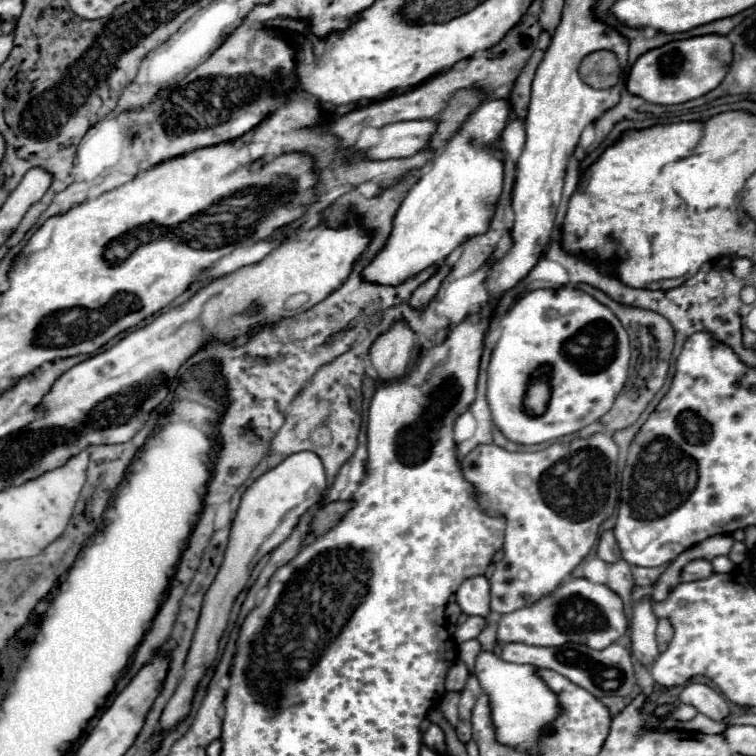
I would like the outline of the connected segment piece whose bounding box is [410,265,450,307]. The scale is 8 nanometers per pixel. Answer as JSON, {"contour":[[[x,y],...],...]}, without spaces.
{"contour":[[[442,265],[442,267],[436,271],[436,275],[432,275],[426,283],[422,283],[422,285],[412,293],[410,305],[414,305],[414,307],[424,307],[428,301],[432,301],[434,295],[438,293],[440,283],[446,279],[448,273],[450,273],[450,267],[448,267],[448,265]]]}

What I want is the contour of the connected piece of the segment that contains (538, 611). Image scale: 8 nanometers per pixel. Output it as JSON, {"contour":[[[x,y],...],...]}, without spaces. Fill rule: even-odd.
{"contour":[[[566,579],[552,593],[542,595],[532,605],[506,613],[498,621],[498,641],[520,641],[534,647],[560,647],[566,643],[582,643],[594,649],[608,647],[618,641],[628,629],[622,599],[606,585],[588,579]]]}

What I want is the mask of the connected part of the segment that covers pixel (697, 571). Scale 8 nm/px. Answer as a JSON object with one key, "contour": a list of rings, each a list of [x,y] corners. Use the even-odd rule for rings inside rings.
{"contour":[[[694,559],[694,561],[690,561],[690,563],[682,569],[680,579],[682,579],[682,581],[698,581],[698,579],[710,577],[712,573],[714,573],[714,571],[712,571],[710,561],[706,561],[706,559]]]}

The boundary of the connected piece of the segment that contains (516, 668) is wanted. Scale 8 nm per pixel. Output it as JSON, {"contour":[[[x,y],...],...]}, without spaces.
{"contour":[[[480,651],[474,673],[478,675],[484,693],[490,695],[498,743],[506,743],[510,747],[534,747],[542,727],[546,727],[546,723],[558,715],[558,699],[554,699],[554,693],[546,687],[546,683],[542,683],[542,679],[538,679],[536,669],[532,665],[502,663],[496,653]]]}

